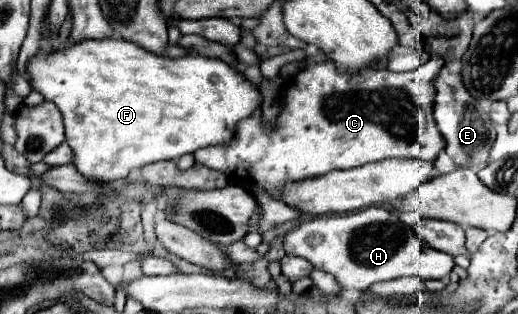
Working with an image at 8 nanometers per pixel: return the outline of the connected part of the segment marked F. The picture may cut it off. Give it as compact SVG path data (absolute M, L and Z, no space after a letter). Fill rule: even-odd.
M103 38L103 40L81 40L81 42L73 42L73 44L67 44L63 50L51 50L51 52L39 52L35 54L29 62L27 62L27 76L29 76L29 84L31 84L31 90L43 94L45 100L53 102L61 116L63 116L63 122L65 122L65 134L67 134L67 144L71 146L73 150L73 166L77 168L77 172L87 178L89 182L99 182L99 184L111 184L111 182L119 182L119 180L125 180L131 170L139 170L147 164L153 164L153 162L161 162L161 160L175 160L183 154L193 154L195 150L199 148L205 148L205 146L213 146L213 144L225 144L229 142L229 136L233 136L235 132L235 124L241 120L241 118L247 118L249 114L253 114L259 104L261 104L261 94L255 90L255 86L251 82L247 82L243 78L241 72L233 70L233 66L217 60L217 58L203 58L203 56L197 56L197 54L189 54L189 56L183 56L183 58L163 58L163 56L153 56L149 54L147 50L141 50L137 48L133 42L127 42L127 40L121 40L121 38Z

